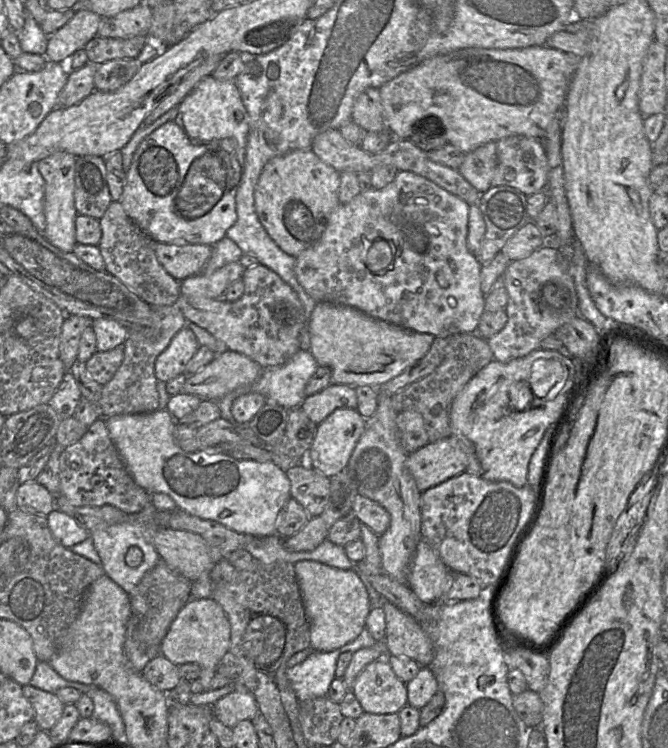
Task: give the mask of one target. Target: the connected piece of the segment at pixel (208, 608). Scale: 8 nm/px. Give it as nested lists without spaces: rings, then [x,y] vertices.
[[[191,598],[179,611],[172,622],[166,636],[160,644],[160,653],[175,665],[195,663],[200,667],[200,675],[197,678],[203,686],[203,691],[211,689],[211,680],[216,673],[216,668],[221,658],[230,647],[231,626],[222,606],[213,598]]]

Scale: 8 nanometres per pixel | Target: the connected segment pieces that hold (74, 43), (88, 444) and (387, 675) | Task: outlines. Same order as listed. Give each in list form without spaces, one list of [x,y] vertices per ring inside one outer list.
[[[89,9],[77,10],[73,17],[49,38],[44,54],[46,60],[66,63],[76,50],[84,48],[87,42],[97,35],[100,18],[101,16]]]
[[[105,417],[97,419],[76,443],[60,456],[60,493],[73,506],[111,505],[126,513],[141,512],[148,504],[149,493],[135,483],[110,438]]]
[[[387,658],[369,663],[351,689],[364,712],[399,713],[408,704],[407,683],[394,673]]]

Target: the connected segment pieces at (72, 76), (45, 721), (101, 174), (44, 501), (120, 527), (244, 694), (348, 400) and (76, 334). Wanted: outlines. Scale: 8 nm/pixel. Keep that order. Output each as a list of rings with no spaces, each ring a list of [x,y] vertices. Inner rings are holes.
[[[88,61],[83,67],[70,70],[67,82],[61,90],[57,107],[68,108],[90,95],[95,89],[94,78],[98,65]]]
[[[30,683],[22,686],[25,698],[34,709],[34,721],[39,728],[49,731],[60,719],[65,704],[54,693],[32,686]]]
[[[76,156],[74,200],[78,214],[96,219],[104,215],[113,201],[104,157]]]
[[[36,480],[20,484],[16,500],[17,506],[24,512],[32,514],[48,514],[55,508],[56,496],[50,493],[44,486]]]
[[[124,522],[89,531],[94,547],[101,558],[101,566],[105,574],[128,594],[134,590],[145,574],[161,561],[159,553],[152,542],[152,529],[157,528],[158,526],[154,523]],[[131,546],[139,547],[143,553],[142,563],[135,568],[129,567],[125,562],[126,553]]]
[[[236,688],[212,705],[214,718],[232,728],[242,720],[252,720],[259,708],[254,696],[244,688]]]
[[[331,383],[312,395],[307,395],[299,406],[316,425],[321,423],[337,408],[357,409],[355,388]]]
[[[66,316],[60,336],[60,358],[67,371],[77,360],[81,336],[87,327],[92,326],[93,319],[86,316]]]

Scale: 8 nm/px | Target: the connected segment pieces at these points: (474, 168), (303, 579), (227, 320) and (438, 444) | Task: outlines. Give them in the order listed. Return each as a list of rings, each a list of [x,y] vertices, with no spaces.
[[[488,142],[465,154],[458,168],[461,175],[480,193],[492,187],[492,179],[497,166],[496,143]]]
[[[318,561],[294,564],[305,613],[310,626],[310,648],[329,652],[353,641],[364,629],[371,601],[355,569],[343,570]]]
[[[261,263],[245,268],[242,280],[244,292],[236,301],[230,302],[224,297],[189,297],[180,293],[175,305],[181,310],[187,322],[195,323],[207,330],[223,342],[228,350],[244,354],[263,368],[282,365],[300,350],[299,335],[306,325],[304,307],[297,293],[277,273]]]
[[[452,436],[429,442],[408,453],[406,460],[406,468],[421,492],[465,472],[467,464],[467,455]]]

